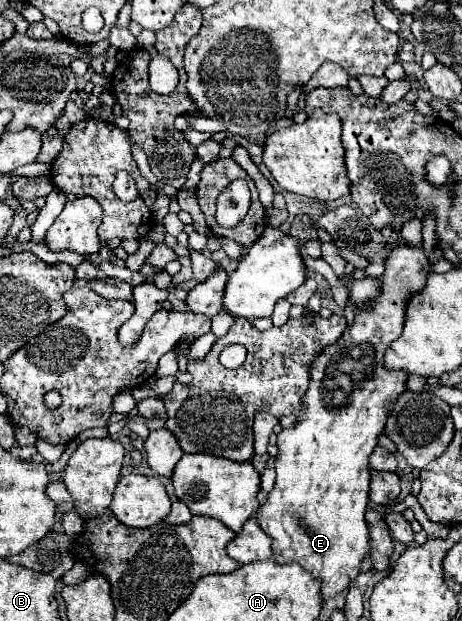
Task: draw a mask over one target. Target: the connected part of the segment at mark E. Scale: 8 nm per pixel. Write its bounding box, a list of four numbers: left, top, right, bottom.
[257,242,431,596]

